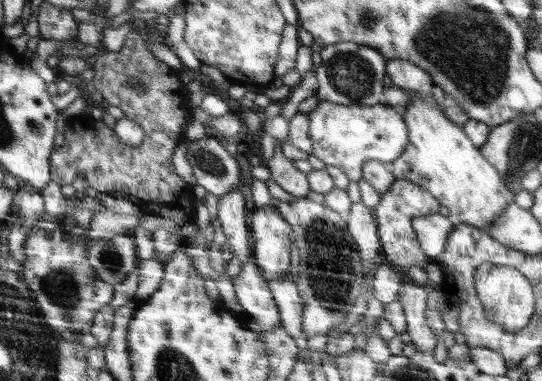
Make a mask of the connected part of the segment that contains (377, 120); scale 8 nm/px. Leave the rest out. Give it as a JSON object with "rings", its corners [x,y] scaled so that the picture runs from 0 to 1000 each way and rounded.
{"rings":[[[605,262],[570,294],[574,412],[594,430],[624,436],[657,480],[670,467],[673,425],[688,417],[718,430],[731,423],[756,378],[755,331],[738,286],[699,270],[688,278],[637,278]]]}

